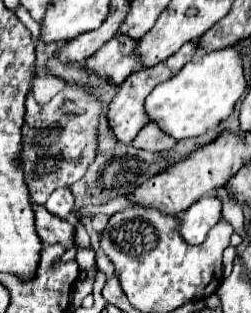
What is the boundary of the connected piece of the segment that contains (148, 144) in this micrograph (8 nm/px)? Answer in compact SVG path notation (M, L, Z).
M148 123L140 129L136 139L132 141L132 147L146 149L146 151L168 151L176 145L176 141L168 135L164 135L154 123Z

